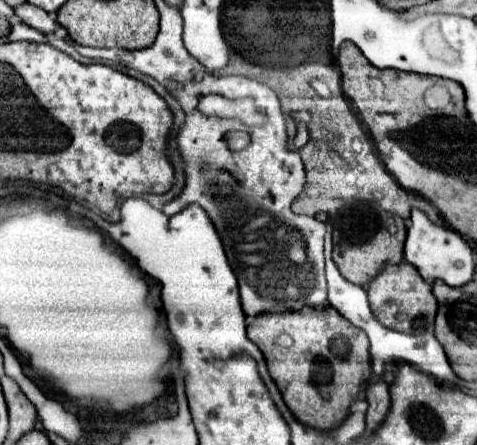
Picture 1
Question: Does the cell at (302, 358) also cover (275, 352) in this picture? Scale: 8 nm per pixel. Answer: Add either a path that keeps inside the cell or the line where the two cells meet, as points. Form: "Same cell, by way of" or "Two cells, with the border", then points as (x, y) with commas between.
Same cell, by way of (288, 356)

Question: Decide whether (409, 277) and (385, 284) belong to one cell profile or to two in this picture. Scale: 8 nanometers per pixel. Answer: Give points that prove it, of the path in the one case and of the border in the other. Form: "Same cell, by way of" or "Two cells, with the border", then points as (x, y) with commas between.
Same cell, by way of (390, 281), (387, 286)

